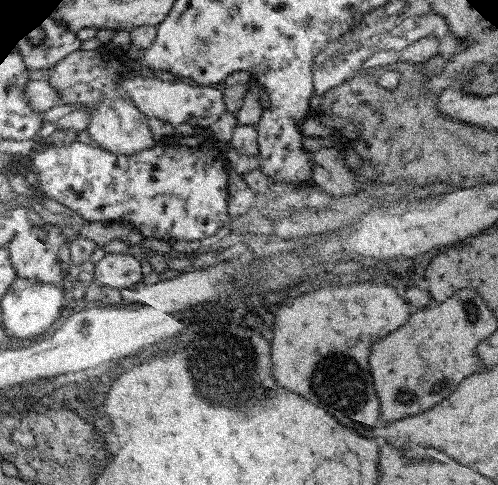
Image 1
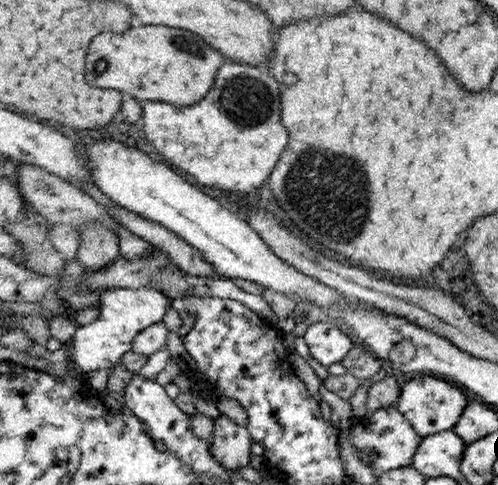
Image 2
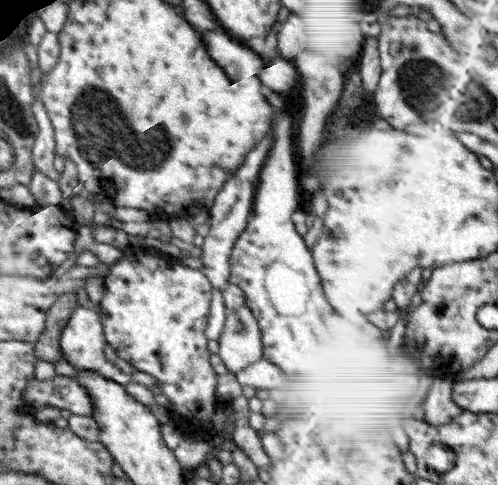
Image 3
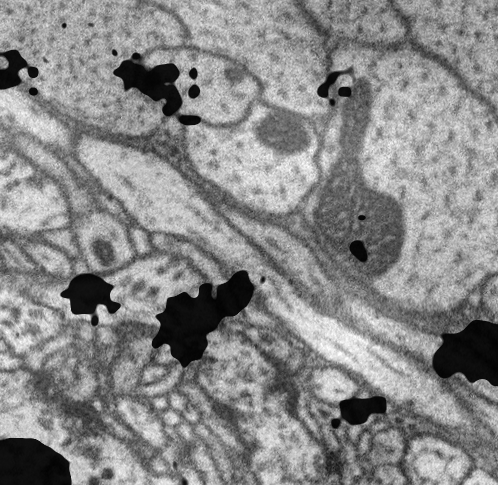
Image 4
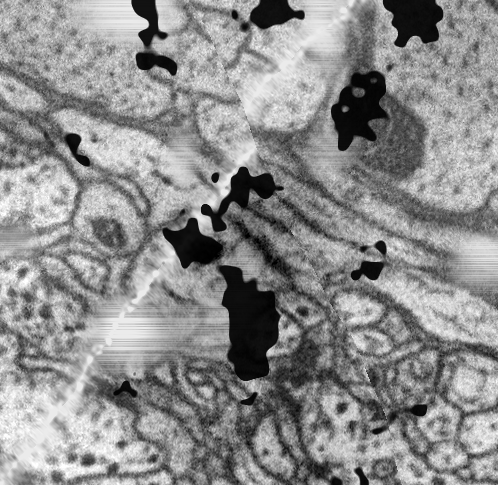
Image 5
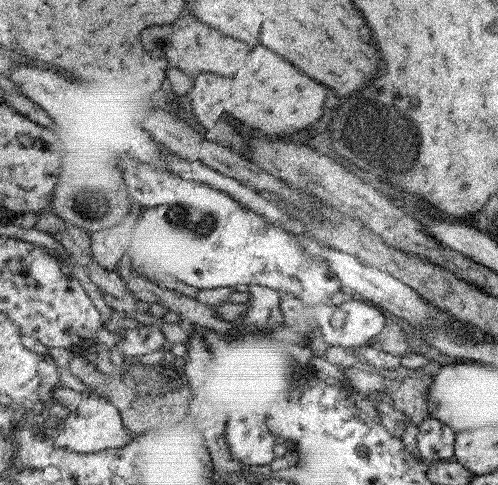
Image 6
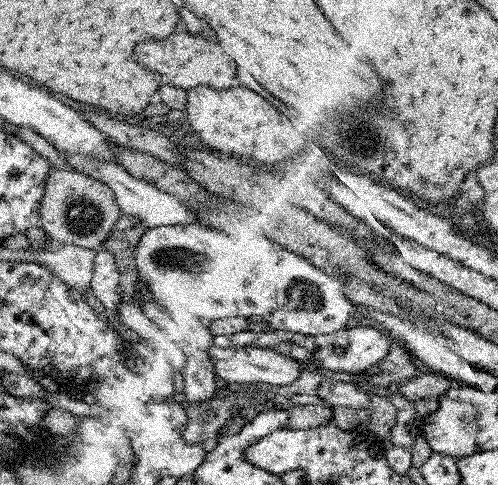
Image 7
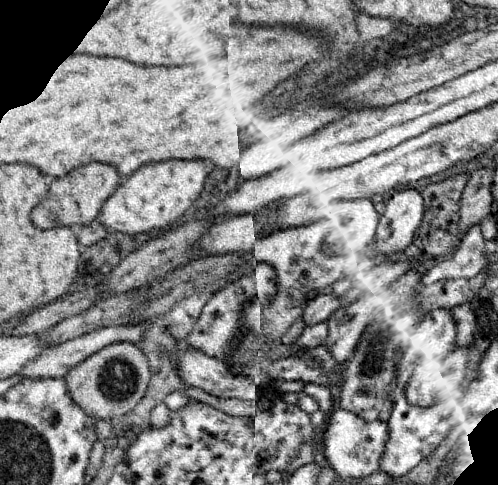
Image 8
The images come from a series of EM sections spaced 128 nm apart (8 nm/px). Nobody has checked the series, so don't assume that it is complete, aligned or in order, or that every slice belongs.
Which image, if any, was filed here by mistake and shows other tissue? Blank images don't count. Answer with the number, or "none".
3

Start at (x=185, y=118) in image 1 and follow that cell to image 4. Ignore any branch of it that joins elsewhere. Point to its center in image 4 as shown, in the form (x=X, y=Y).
(x=147, y=425)

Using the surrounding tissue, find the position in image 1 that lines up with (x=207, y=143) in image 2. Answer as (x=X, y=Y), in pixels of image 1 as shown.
(x=342, y=334)

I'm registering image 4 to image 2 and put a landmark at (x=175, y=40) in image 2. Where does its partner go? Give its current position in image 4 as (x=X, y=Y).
(x=221, y=67)

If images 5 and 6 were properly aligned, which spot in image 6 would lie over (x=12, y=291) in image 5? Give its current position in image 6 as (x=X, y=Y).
(x=0, y=273)

